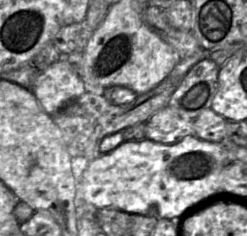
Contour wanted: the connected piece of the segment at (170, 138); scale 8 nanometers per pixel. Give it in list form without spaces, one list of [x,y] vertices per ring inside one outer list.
[[[168,106],[154,113],[145,122],[145,125],[145,138],[162,144],[175,144],[183,140],[185,137],[195,136],[194,120],[180,116]]]

